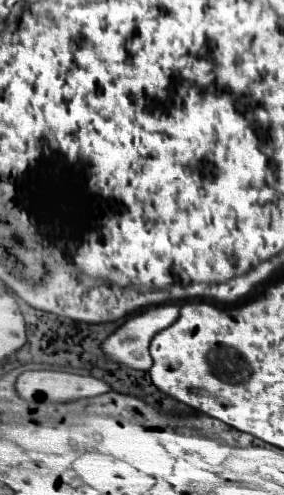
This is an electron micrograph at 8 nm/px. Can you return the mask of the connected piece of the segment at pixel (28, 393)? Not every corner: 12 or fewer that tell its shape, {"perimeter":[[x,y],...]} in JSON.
{"perimeter":[[33,370],[17,378],[25,400],[99,396],[111,386],[93,376]]}

